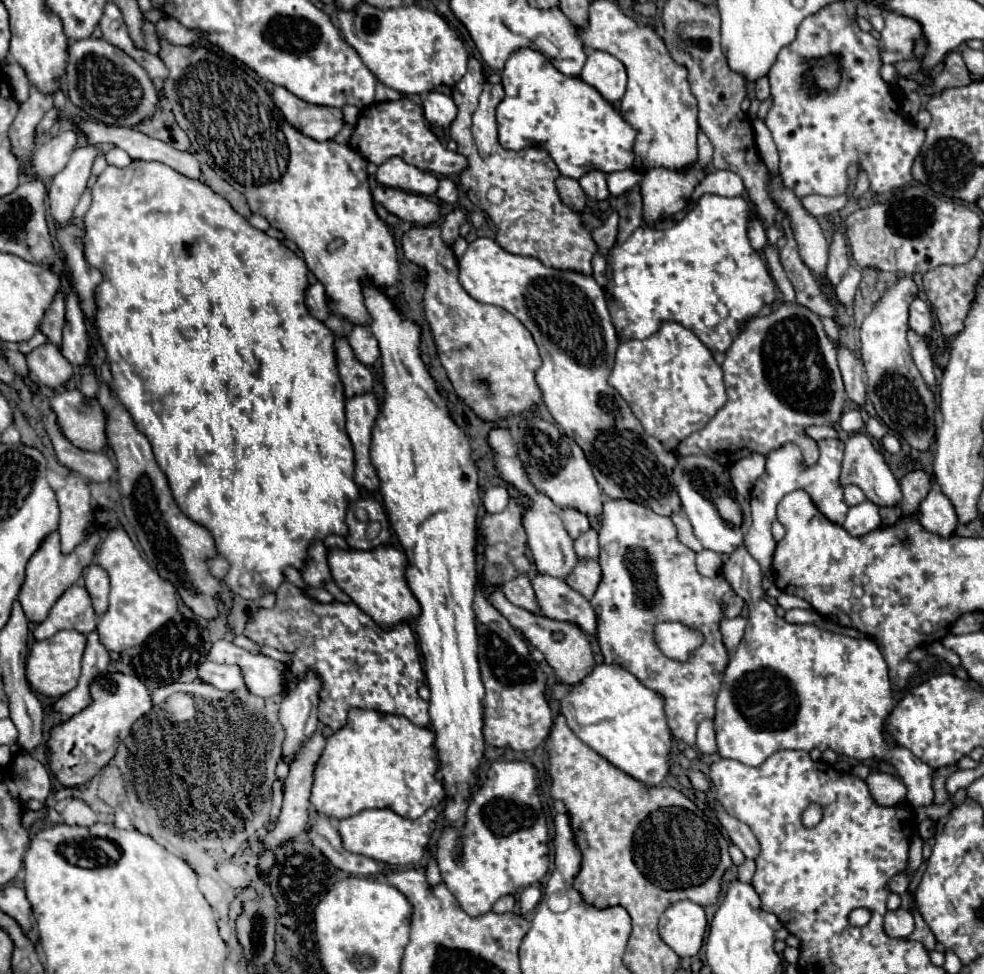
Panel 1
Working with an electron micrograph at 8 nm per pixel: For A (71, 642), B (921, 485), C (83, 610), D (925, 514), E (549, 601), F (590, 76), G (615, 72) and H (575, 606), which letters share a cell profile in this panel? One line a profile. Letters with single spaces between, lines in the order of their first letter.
A
B
C
D
E H
F G

